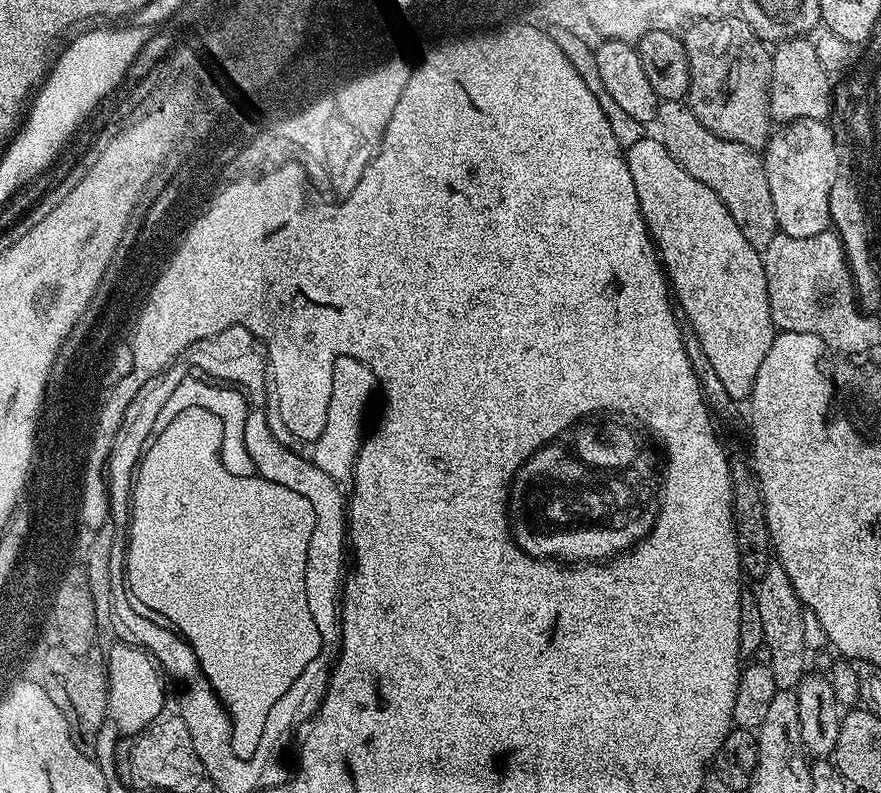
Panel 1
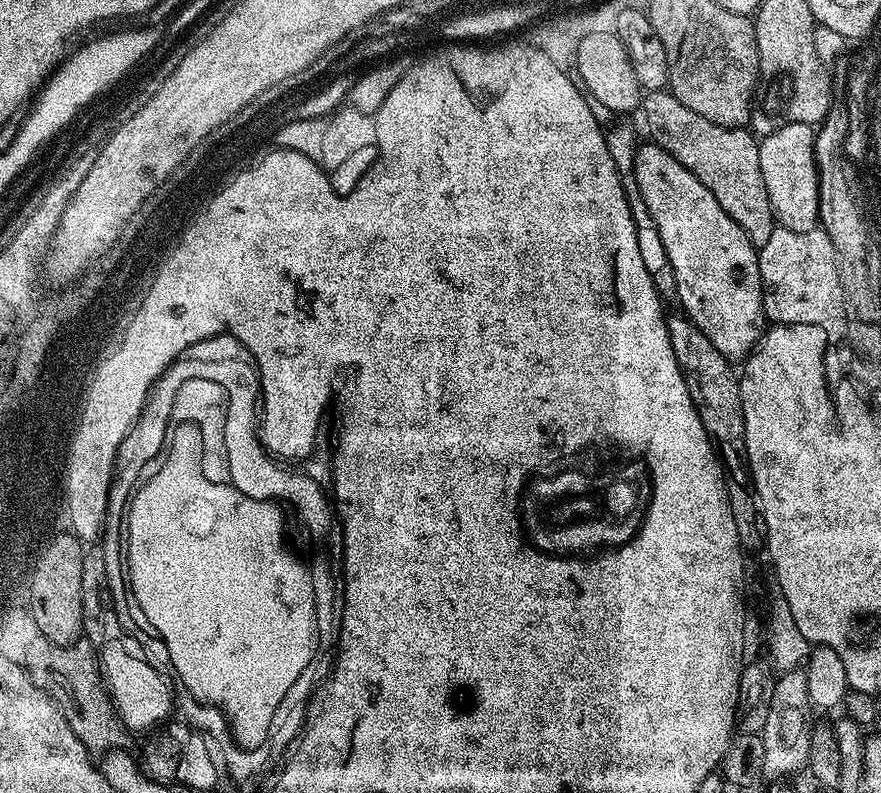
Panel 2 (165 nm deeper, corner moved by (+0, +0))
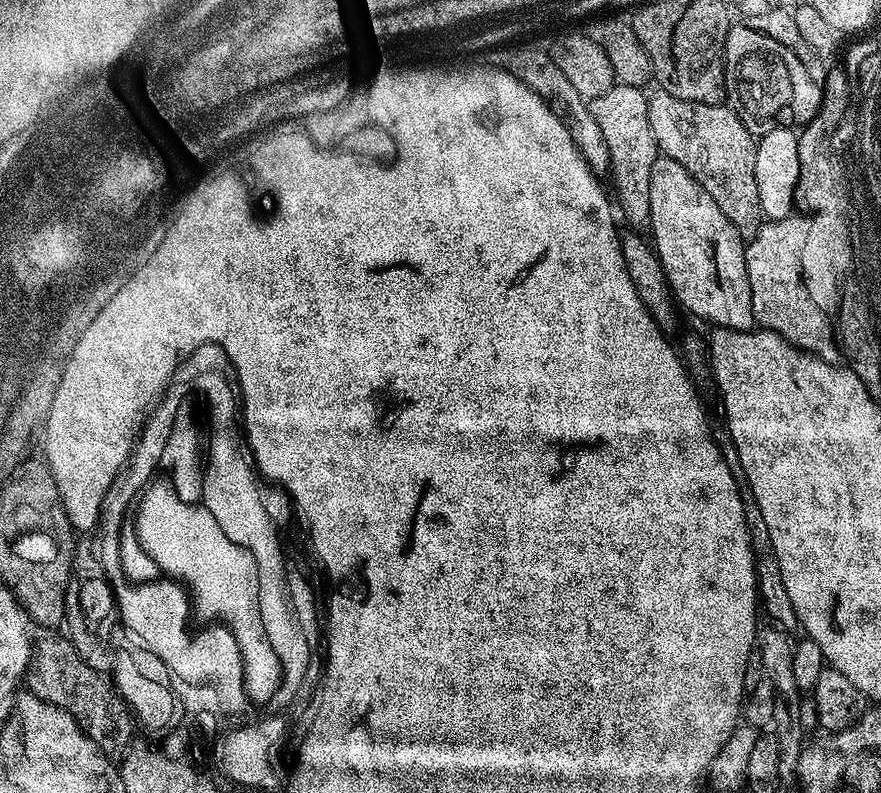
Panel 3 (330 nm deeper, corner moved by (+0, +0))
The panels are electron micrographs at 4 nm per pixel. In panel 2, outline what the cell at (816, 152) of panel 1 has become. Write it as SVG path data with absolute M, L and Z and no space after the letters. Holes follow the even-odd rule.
M794 122L774 130L759 141L762 179L770 194L776 223L786 230L814 230L820 224L820 175L816 173L816 128Z

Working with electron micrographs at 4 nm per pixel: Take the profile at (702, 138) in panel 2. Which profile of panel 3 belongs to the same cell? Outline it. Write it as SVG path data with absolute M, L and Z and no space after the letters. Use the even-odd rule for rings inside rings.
M656 90L647 99L650 127L659 151L674 158L718 202L718 210L730 218L741 240L754 239L766 223L762 202L758 202L758 178L754 178L757 137L724 104L683 100L663 90Z

